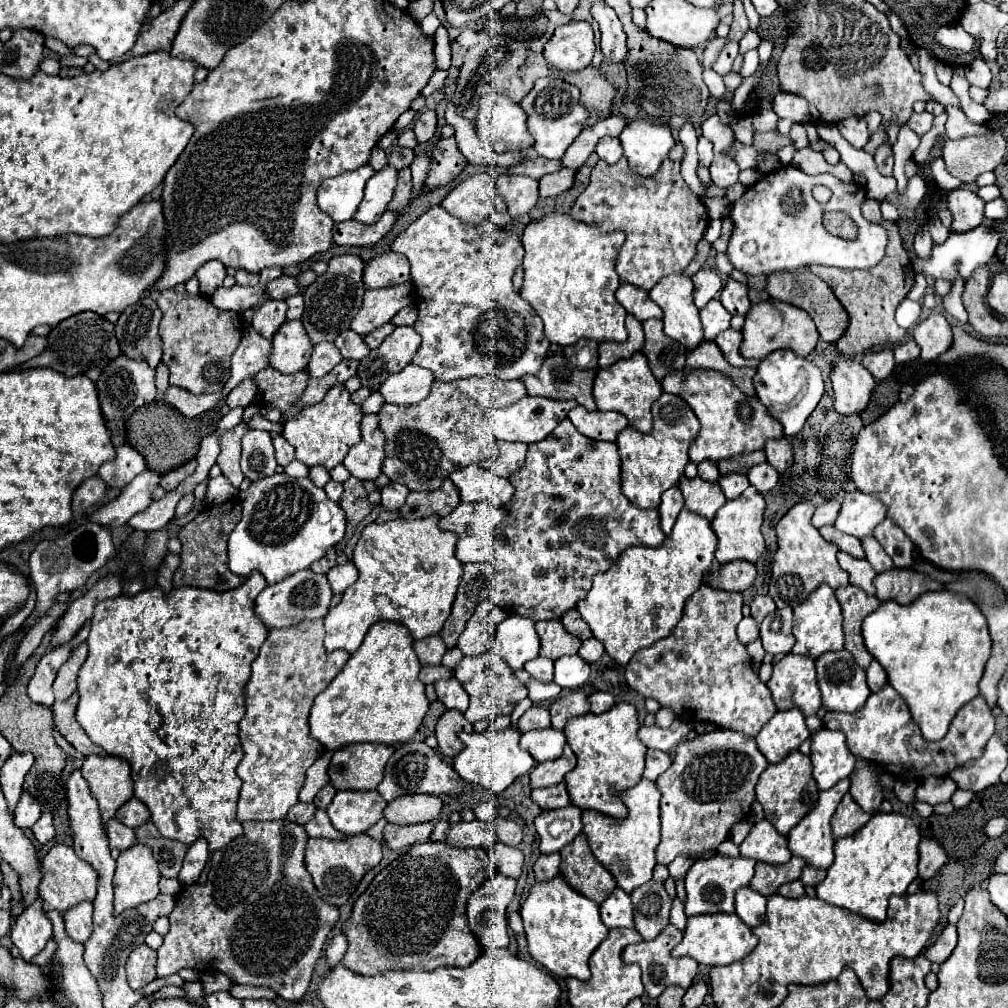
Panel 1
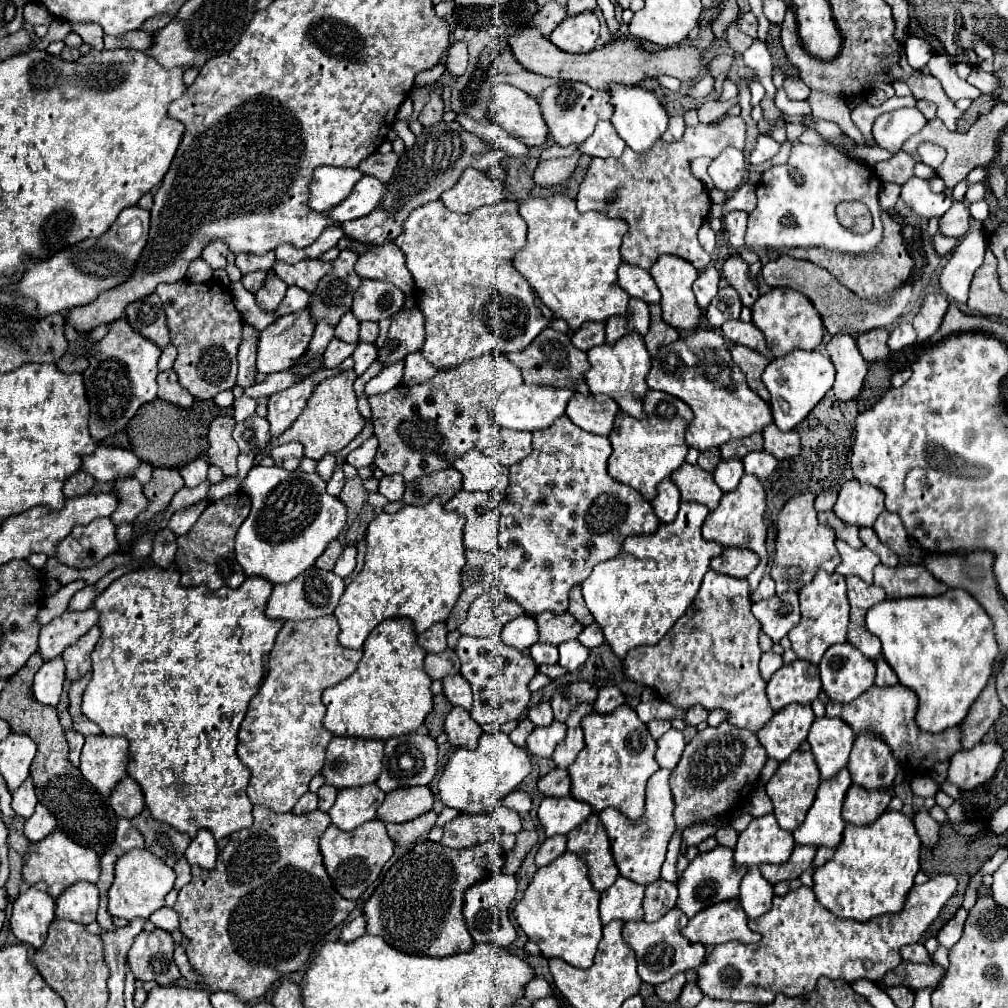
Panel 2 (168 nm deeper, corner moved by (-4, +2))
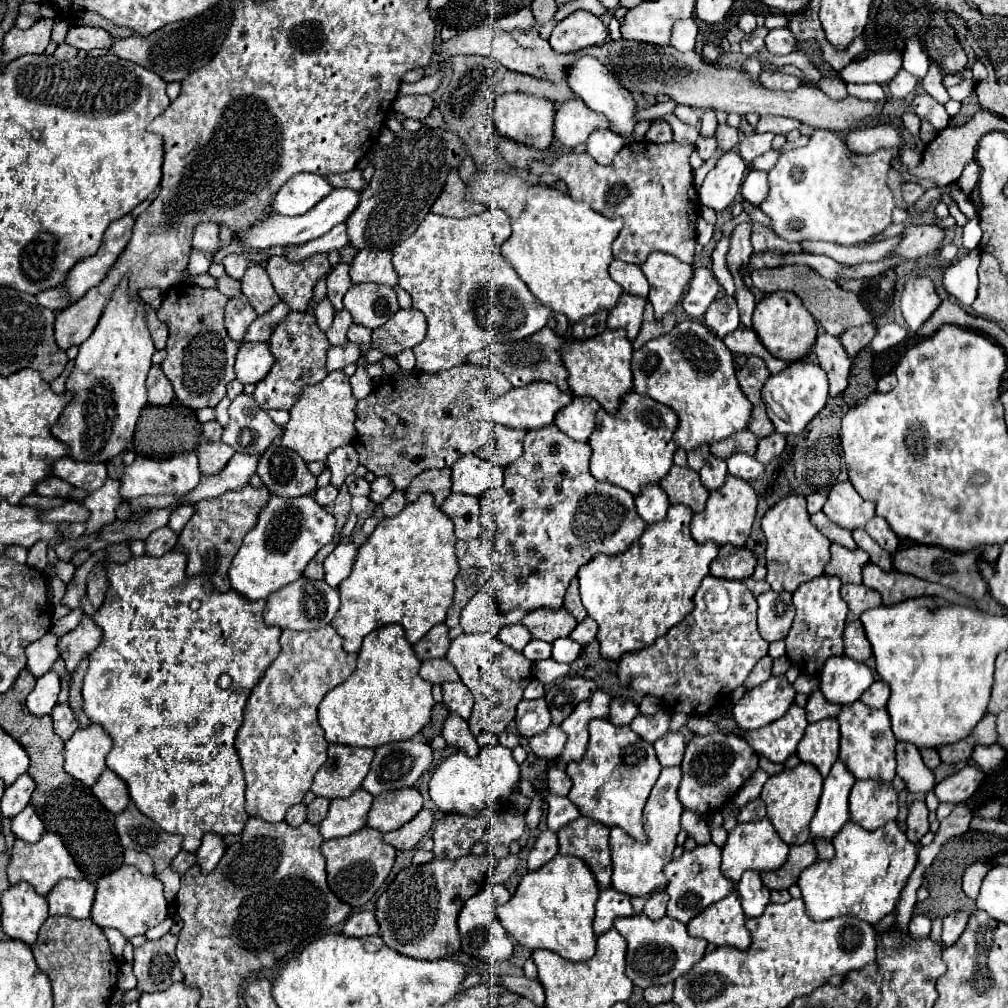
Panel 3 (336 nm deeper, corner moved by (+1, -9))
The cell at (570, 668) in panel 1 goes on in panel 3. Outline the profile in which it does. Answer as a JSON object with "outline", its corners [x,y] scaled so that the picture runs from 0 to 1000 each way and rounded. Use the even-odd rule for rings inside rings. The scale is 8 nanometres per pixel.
{"outline":[[[554,633],[548,637],[548,653],[558,659],[567,659],[575,651],[575,639],[565,633]]]}

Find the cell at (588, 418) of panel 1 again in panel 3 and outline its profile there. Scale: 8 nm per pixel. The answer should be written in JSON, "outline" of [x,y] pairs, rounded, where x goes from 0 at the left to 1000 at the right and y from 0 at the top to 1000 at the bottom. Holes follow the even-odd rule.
{"outline":[[[569,393],[567,401],[563,401],[552,411],[550,421],[565,435],[583,437],[583,433],[591,425],[593,407],[595,407],[595,401],[589,395]]]}

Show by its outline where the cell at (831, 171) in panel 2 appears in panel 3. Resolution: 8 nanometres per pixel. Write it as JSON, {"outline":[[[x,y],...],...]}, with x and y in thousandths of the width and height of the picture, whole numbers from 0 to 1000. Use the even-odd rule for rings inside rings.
{"outline":[[[810,129],[800,145],[782,149],[772,157],[770,165],[762,171],[764,190],[752,206],[764,216],[762,226],[770,234],[778,236],[780,240],[810,238],[810,240],[827,240],[835,244],[847,244],[847,242],[859,240],[861,236],[865,236],[867,232],[873,232],[879,224],[885,222],[887,196],[877,183],[883,161],[885,157],[881,149],[871,149],[863,155],[847,153],[839,147],[839,143],[827,131]]]}

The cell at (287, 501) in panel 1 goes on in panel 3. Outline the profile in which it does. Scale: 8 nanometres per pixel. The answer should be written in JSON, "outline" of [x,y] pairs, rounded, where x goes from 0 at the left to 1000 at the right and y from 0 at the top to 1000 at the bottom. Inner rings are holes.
{"outline":[[[302,490],[294,494],[266,492],[262,504],[258,504],[254,522],[242,532],[236,550],[230,556],[226,573],[230,583],[246,595],[264,595],[270,587],[294,577],[313,548],[327,540],[331,534],[333,516],[317,502],[312,492]]]}

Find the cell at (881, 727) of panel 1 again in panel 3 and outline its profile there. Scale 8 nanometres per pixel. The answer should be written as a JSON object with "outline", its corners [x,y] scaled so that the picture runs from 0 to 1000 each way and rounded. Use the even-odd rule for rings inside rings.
{"outline":[[[813,685],[804,688],[802,698],[800,698],[800,710],[802,710],[804,716],[813,716],[813,714],[819,714],[819,712],[831,712],[833,704],[835,704],[833,700],[821,698],[821,694],[817,694]]]}

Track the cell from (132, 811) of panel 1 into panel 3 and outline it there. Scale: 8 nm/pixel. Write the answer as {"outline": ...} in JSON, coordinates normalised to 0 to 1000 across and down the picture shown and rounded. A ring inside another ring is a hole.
{"outline":[[[111,764],[101,766],[101,770],[93,778],[91,786],[103,798],[103,802],[107,802],[111,808],[119,808],[129,796],[125,778]]]}

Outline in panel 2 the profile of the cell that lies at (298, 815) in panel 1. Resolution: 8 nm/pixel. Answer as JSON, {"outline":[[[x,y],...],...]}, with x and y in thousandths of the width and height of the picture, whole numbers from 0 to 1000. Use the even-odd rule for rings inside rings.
{"outline":[[[305,785],[295,797],[293,797],[293,801],[291,801],[291,807],[293,809],[301,809],[301,807],[307,807],[307,805],[313,805],[314,803],[314,789],[313,787],[309,787],[309,785]]]}

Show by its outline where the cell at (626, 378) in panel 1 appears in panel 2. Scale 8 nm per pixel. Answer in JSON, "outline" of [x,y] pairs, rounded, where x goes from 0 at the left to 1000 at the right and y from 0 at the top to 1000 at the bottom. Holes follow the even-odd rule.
{"outline":[[[624,330],[620,334],[616,334],[614,338],[610,338],[608,342],[598,340],[598,342],[590,342],[582,348],[582,358],[584,358],[584,368],[578,370],[586,390],[598,390],[604,392],[614,404],[616,408],[620,408],[626,414],[638,414],[638,394],[642,390],[642,382],[640,382],[640,374],[646,366],[646,354],[640,346],[638,334],[634,330]]]}

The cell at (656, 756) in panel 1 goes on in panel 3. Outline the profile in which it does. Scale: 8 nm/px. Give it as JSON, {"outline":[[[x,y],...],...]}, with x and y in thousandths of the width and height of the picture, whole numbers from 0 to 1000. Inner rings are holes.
{"outline":[[[663,726],[659,732],[649,736],[649,742],[651,742],[657,762],[675,760],[677,750],[679,750],[679,730],[675,726],[671,726],[671,728]]]}

